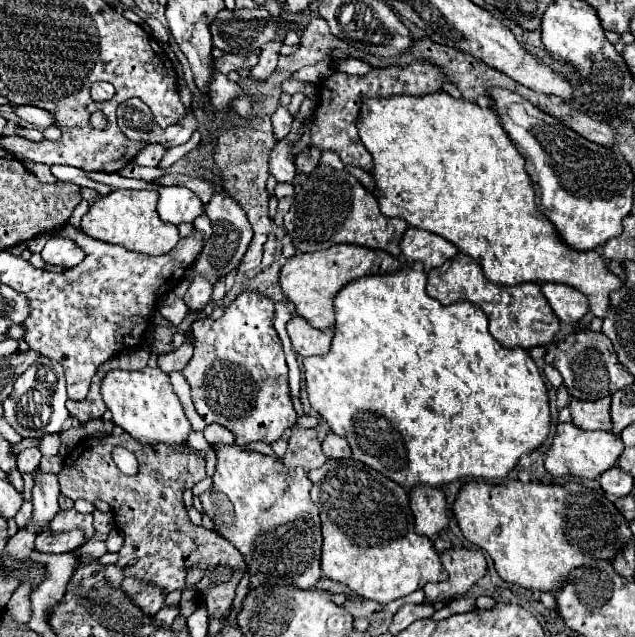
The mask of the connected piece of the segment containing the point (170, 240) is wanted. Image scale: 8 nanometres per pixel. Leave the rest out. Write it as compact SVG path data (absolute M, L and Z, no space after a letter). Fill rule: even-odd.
M116 189L106 197L98 197L90 205L90 211L80 221L80 229L92 239L116 243L130 251L138 251L146 255L164 255L178 243L180 235L178 235L178 227L168 225L158 217L156 203L158 203L158 193L154 191Z

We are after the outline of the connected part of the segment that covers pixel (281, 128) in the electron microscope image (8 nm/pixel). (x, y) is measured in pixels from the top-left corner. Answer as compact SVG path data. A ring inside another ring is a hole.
M278 107L278 109L274 111L274 115L272 115L272 127L274 127L274 129L272 129L272 131L274 131L276 141L284 139L284 137L290 133L292 121L294 121L294 117L288 113L286 107Z

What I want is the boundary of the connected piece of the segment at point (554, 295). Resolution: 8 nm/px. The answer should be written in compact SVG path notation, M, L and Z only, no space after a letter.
M542 283L542 293L564 323L576 323L588 313L588 299L584 293L562 283Z

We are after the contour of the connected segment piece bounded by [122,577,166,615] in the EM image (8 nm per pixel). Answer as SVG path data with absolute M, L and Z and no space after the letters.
M126 577L122 581L122 589L134 599L134 603L138 603L142 611L146 611L146 615L156 615L164 607L166 591L158 591L158 587L150 587L150 583L140 583L138 579Z

